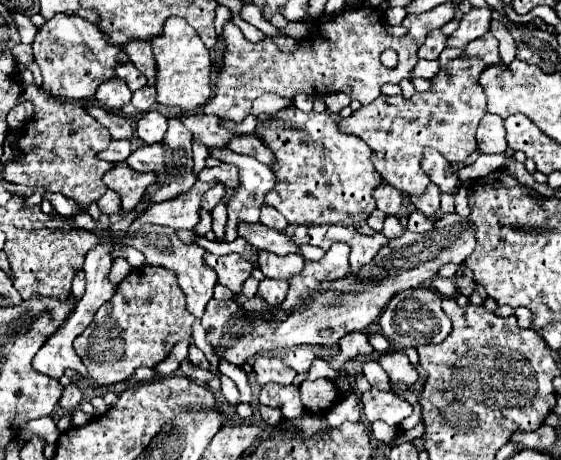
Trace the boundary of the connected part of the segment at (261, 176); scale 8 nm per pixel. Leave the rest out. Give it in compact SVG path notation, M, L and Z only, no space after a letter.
M212 148L210 150L210 156L222 160L222 162L234 164L234 166L240 168L240 186L238 186L232 202L228 204L228 224L226 224L226 236L224 236L226 242L232 242L232 240L238 238L238 232L236 232L236 224L238 222L258 222L258 216L260 216L260 208L264 204L264 198L276 186L276 174L272 172L270 166L260 164L256 158L236 154L236 152L228 150L228 148Z

